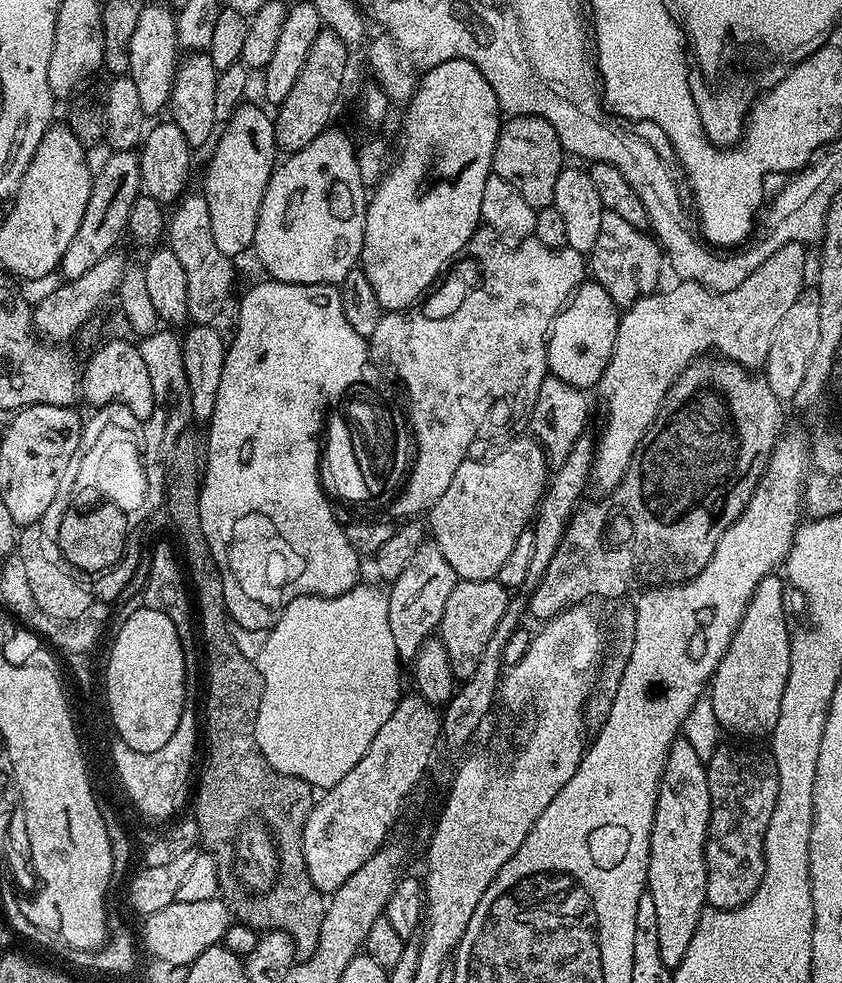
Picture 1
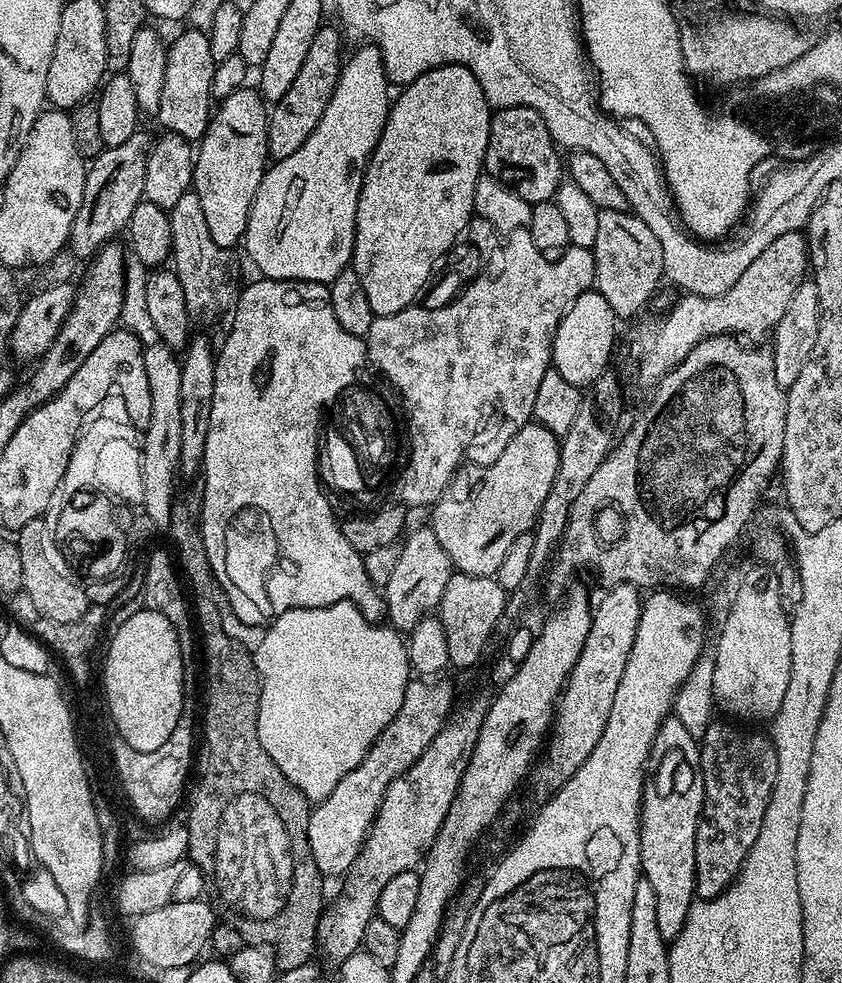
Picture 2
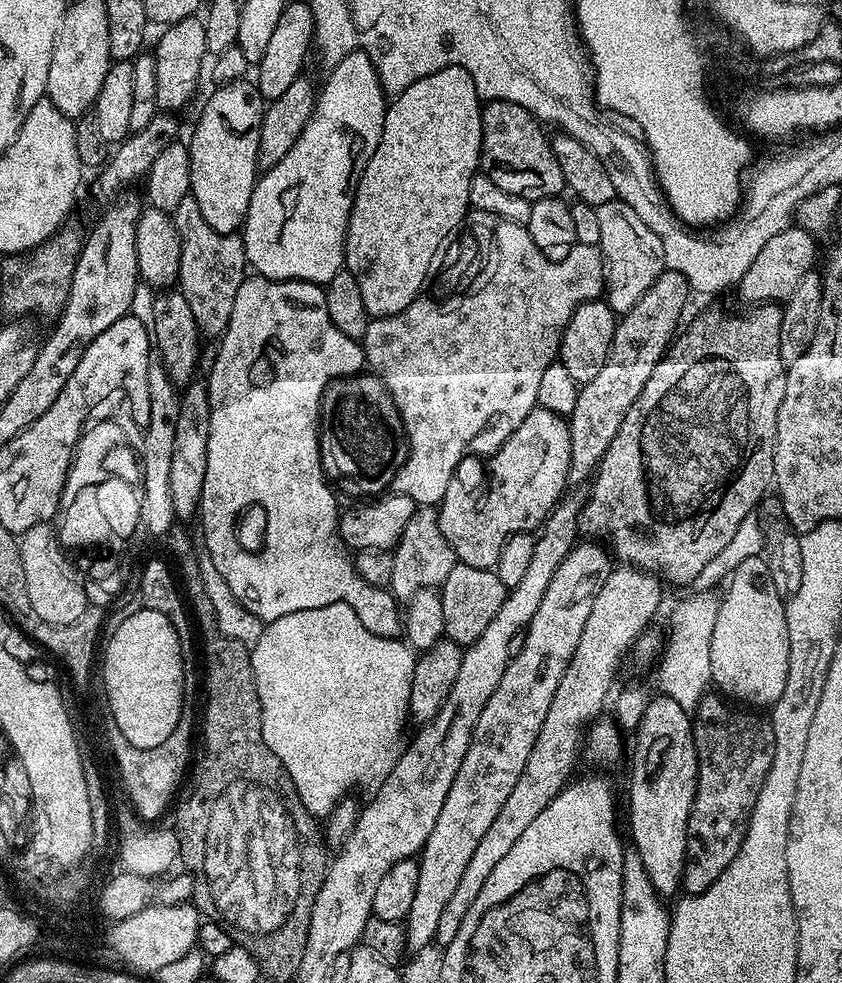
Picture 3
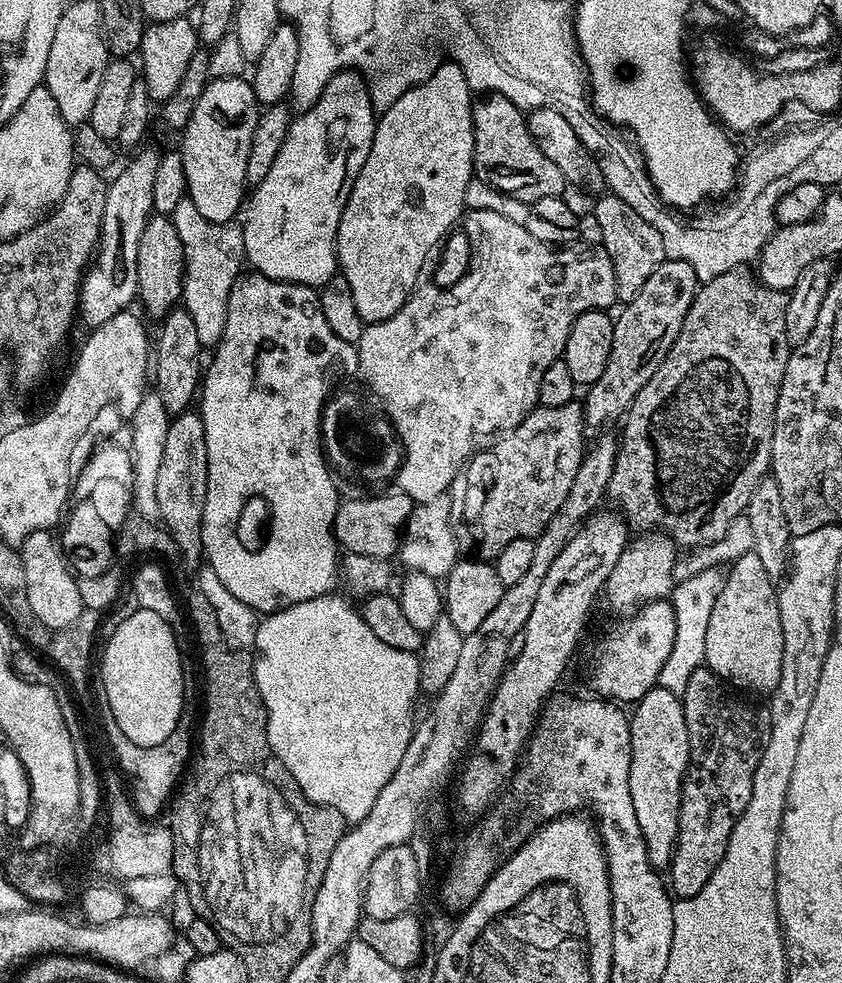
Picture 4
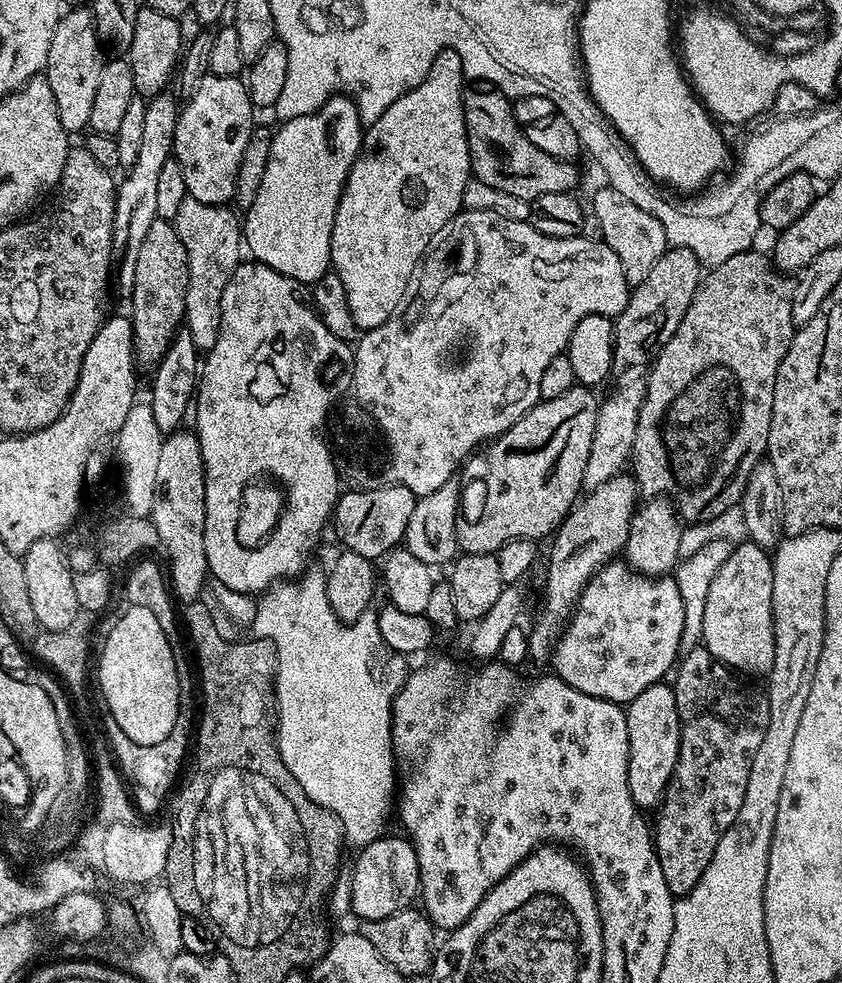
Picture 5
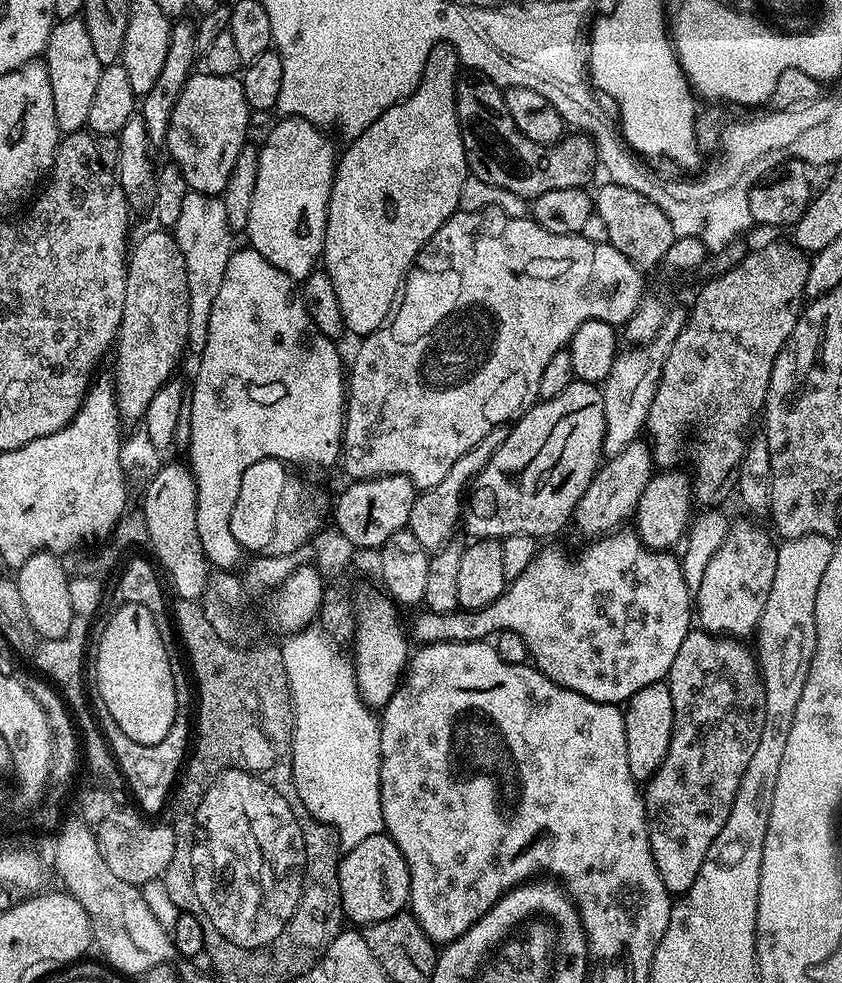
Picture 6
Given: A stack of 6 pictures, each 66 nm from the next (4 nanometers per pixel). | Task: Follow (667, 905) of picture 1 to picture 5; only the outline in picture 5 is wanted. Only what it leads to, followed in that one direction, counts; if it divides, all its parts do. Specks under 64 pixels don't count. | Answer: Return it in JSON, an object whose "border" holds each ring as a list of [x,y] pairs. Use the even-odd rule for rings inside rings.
{"border":[[[651,684],[626,706],[628,731],[628,785],[637,808],[652,810],[664,799],[664,791],[674,774],[680,745],[680,715],[673,685]]]}

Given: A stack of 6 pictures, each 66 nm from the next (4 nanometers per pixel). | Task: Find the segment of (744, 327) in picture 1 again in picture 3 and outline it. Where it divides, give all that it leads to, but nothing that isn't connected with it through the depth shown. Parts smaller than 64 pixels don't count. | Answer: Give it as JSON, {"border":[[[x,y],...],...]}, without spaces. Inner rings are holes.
{"border":[[[790,226],[774,234],[774,238],[770,238],[770,242],[762,246],[758,258],[750,262],[750,270],[746,270],[739,282],[738,291],[745,300],[745,305],[787,302],[794,290],[798,290],[798,282],[802,282],[802,278],[806,278],[806,274],[817,267],[816,240],[817,237],[813,233],[799,226]]]}

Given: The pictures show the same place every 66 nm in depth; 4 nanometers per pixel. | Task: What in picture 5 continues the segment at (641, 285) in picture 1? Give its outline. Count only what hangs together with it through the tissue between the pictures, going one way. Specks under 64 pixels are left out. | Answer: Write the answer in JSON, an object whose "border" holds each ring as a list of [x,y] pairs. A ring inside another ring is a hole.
{"border":[[[603,186],[592,196],[592,208],[590,204],[590,216],[596,219],[596,224],[600,227],[599,235],[605,244],[618,254],[618,262],[622,262],[622,270],[626,274],[626,282],[630,286],[635,286],[650,274],[654,262],[662,258],[662,254],[668,251],[670,245],[666,238],[666,230],[654,214],[642,210],[642,206],[634,206],[630,198],[626,198],[617,188]]]}

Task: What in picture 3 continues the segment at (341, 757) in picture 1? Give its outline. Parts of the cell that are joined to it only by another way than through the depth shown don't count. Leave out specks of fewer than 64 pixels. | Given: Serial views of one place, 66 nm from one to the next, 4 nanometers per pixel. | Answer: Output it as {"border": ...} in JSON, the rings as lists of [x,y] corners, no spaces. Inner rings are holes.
{"border":[[[331,604],[314,610],[298,610],[294,614],[286,614],[282,618],[271,621],[258,638],[256,644],[251,645],[252,673],[256,675],[256,689],[260,695],[260,709],[262,710],[262,738],[266,746],[282,762],[286,774],[296,787],[295,799],[299,807],[306,809],[311,816],[327,817],[328,813],[349,795],[351,788],[359,784],[379,782],[387,776],[388,771],[396,765],[400,757],[402,743],[400,735],[404,732],[404,723],[409,723],[408,703],[410,702],[410,682],[414,682],[414,666],[418,656],[403,639],[382,638],[378,634],[370,634],[362,622],[358,622],[358,614],[350,610],[345,604]]]}

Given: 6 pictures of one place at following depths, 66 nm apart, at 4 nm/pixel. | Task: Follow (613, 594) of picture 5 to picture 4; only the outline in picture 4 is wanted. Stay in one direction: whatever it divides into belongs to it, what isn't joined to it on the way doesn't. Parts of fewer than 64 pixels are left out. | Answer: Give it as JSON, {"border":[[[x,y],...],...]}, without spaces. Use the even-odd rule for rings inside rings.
{"border":[[[667,599],[651,600],[649,604],[641,604],[627,617],[625,624],[620,624],[616,632],[604,636],[596,653],[592,656],[592,688],[597,697],[613,702],[635,702],[641,700],[650,689],[657,687],[656,679],[662,674],[662,665],[674,646],[674,610]]]}

